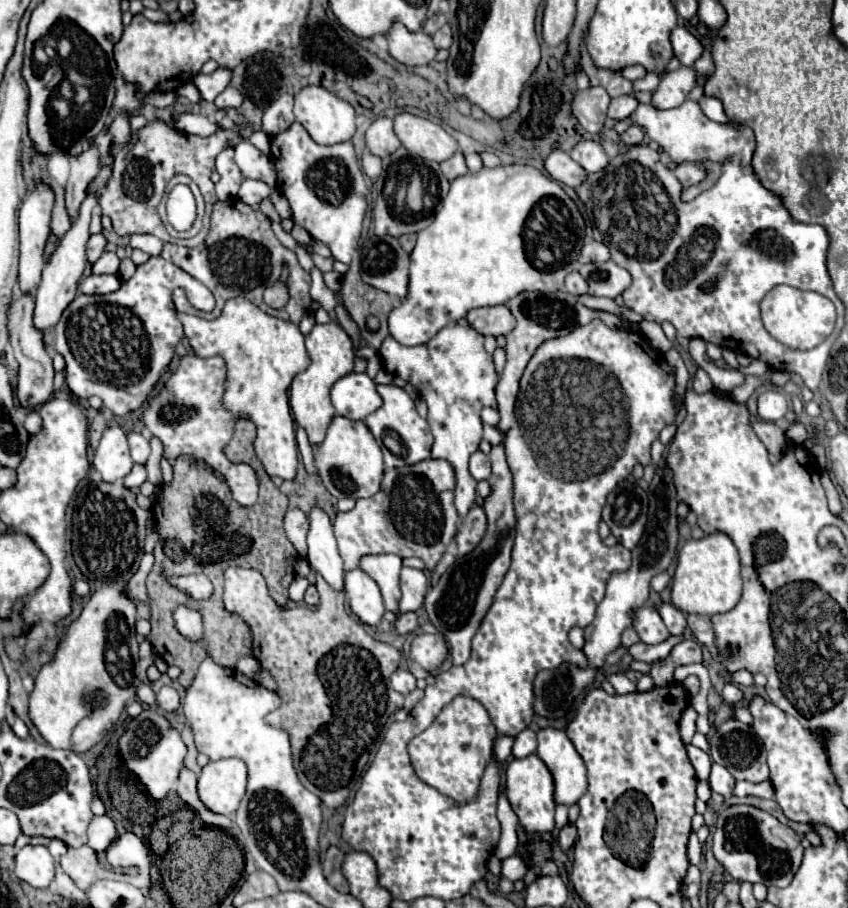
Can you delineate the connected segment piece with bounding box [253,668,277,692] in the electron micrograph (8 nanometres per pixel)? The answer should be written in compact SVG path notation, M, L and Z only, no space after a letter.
M259 668L259 672L253 676L253 680L259 682L261 686L265 686L267 690L273 690L273 692L277 690L277 682L275 682L275 678L273 678L265 668Z

